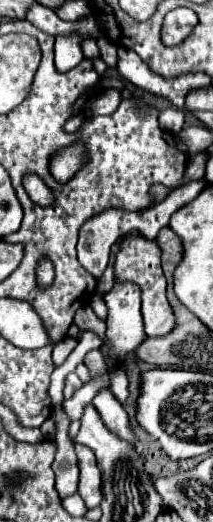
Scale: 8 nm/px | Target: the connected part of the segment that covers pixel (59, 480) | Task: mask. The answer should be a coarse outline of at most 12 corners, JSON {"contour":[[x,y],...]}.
{"contour":[[58,407],[56,491],[60,499],[76,493],[78,461],[68,439],[70,421]]}

